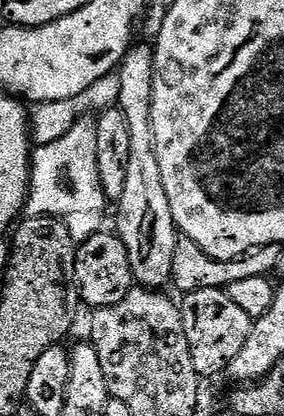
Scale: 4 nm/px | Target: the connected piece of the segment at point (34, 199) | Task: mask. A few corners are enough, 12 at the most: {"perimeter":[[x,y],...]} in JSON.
{"perimeter":[[100,120],[32,152],[27,217],[66,220],[76,244],[104,230]]}

